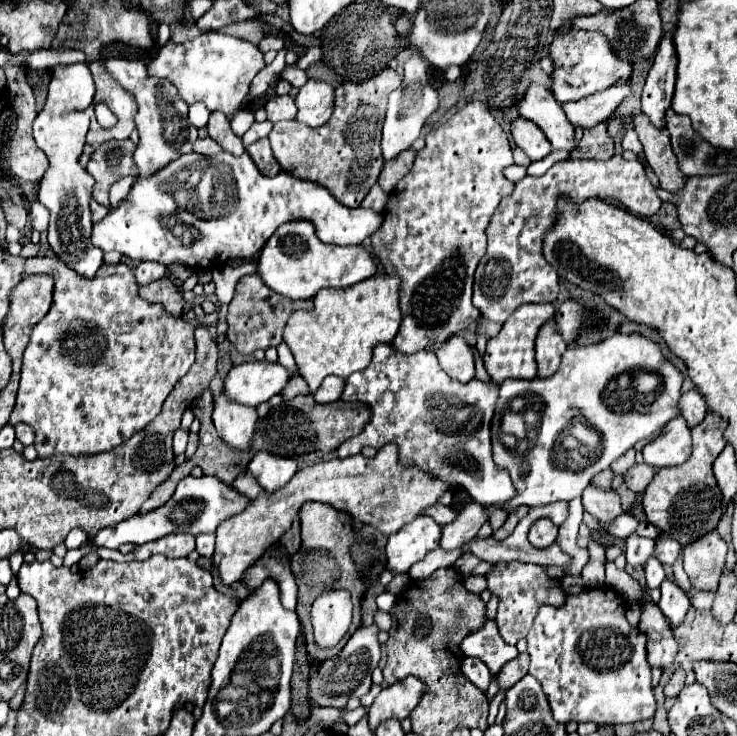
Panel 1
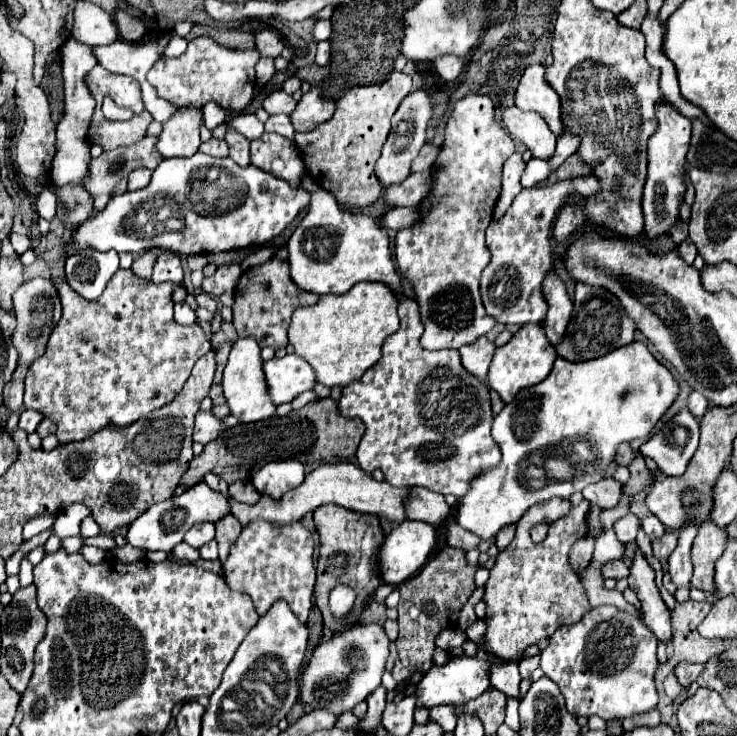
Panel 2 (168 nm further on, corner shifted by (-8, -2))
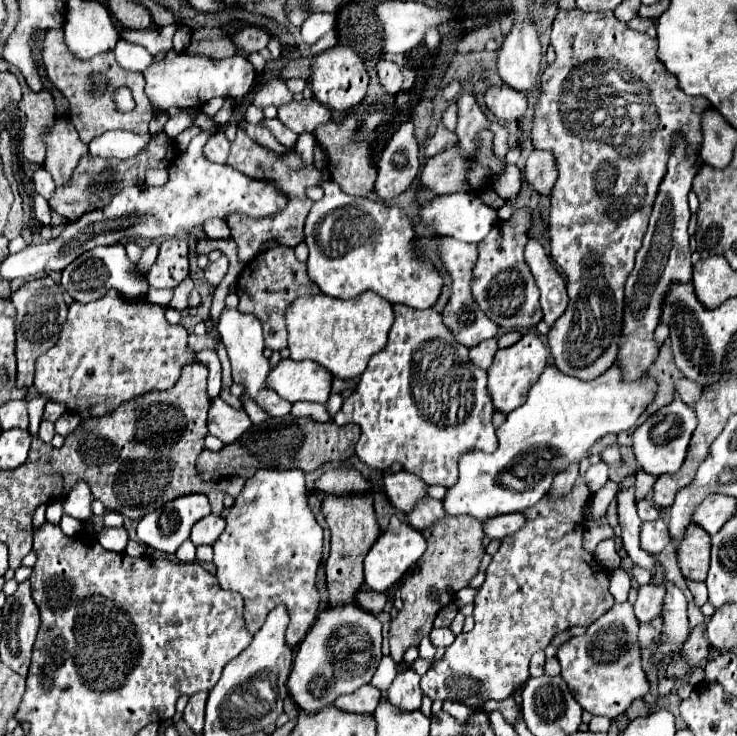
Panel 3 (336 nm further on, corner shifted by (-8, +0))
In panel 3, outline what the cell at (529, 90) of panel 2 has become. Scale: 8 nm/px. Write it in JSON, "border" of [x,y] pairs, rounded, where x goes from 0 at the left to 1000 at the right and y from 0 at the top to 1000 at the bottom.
{"border":[[[700,26],[676,75],[676,99],[681,110],[706,126],[730,126],[733,102],[733,53],[719,26]]]}

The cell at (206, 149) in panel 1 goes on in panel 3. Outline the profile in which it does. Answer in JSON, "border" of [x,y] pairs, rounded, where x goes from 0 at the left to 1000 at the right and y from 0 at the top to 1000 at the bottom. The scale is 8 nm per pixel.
{"border":[[[290,181],[282,194],[277,197],[277,211],[290,221],[307,221],[312,208],[312,192],[304,181]]]}

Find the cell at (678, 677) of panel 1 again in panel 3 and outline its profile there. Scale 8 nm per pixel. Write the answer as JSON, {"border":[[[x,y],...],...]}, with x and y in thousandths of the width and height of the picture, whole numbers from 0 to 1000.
{"border":[[[955,852],[939,855],[934,871],[928,871],[928,893],[939,898],[939,906],[947,906],[961,895],[961,868],[955,863]]]}

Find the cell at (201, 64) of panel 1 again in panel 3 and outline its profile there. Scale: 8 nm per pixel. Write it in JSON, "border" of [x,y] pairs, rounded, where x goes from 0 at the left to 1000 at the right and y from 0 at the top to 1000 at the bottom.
{"border":[[[233,67],[209,77],[206,88],[195,94],[198,129],[209,148],[228,148],[233,143],[269,148],[288,132],[328,135],[345,115],[347,96],[334,75],[315,75],[309,80],[285,80],[280,75],[236,72]]]}

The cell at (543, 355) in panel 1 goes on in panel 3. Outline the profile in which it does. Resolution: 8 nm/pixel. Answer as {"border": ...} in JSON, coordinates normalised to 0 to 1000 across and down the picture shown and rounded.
{"border":[[[719,325],[714,333],[714,357],[722,365],[722,374],[733,390],[733,414],[738,425],[738,439],[749,442],[771,414],[771,398],[768,398],[768,382],[749,360],[746,349],[738,344],[735,333],[727,325]]]}

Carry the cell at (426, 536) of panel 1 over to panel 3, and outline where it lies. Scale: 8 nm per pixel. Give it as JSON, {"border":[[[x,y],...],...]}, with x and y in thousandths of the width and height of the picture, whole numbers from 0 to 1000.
{"border":[[[532,700],[526,719],[510,732],[510,738],[505,740],[494,760],[494,792],[505,803],[513,806],[526,803],[554,776],[554,770],[559,770],[575,754],[575,749],[578,749],[575,727],[567,719],[559,719],[559,713],[554,713],[551,708],[543,708],[540,700]]]}

